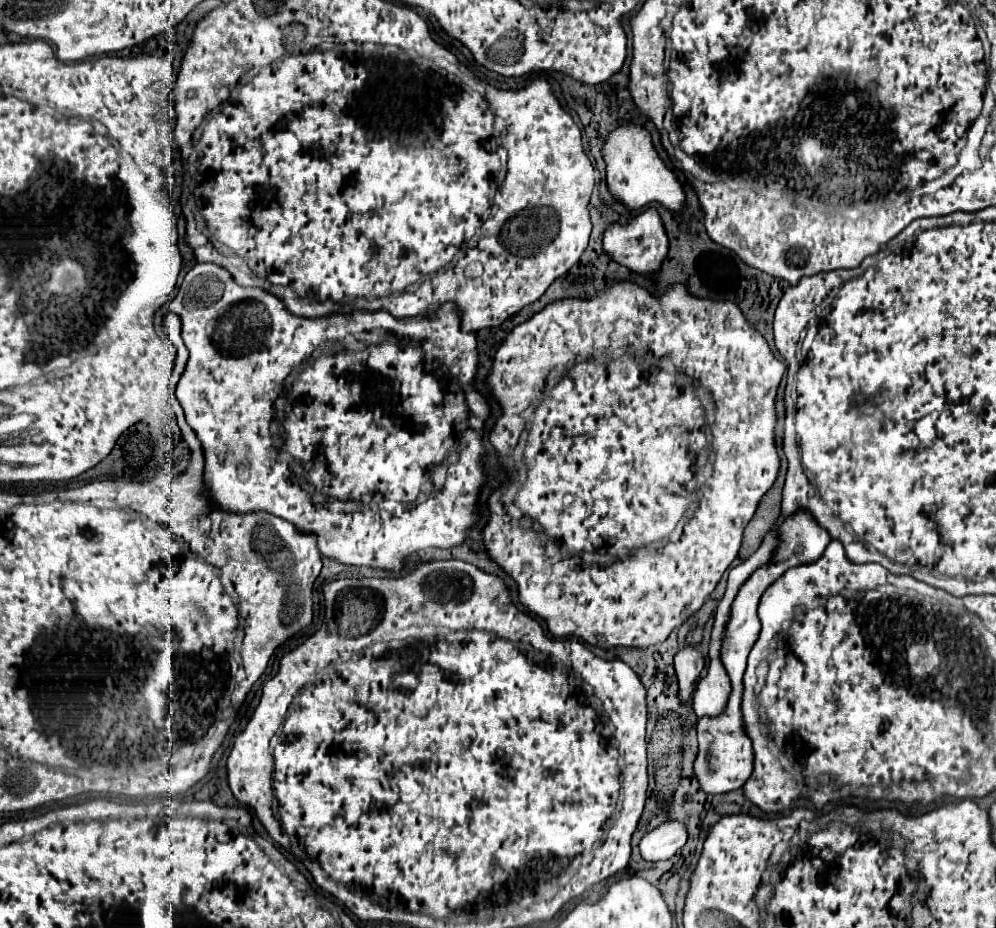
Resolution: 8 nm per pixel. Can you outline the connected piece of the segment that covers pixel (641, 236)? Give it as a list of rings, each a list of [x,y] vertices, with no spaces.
[[[650,206],[624,224],[612,222],[604,232],[602,248],[614,262],[628,266],[630,270],[636,270],[636,272],[642,272],[642,274],[652,274],[652,272],[660,270],[662,260],[668,252],[668,238],[666,238],[666,230],[664,230],[664,224],[660,220],[656,208]]]

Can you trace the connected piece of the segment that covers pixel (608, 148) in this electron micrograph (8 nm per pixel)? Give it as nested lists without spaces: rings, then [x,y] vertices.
[[[624,124],[618,126],[612,134],[608,134],[604,144],[604,160],[606,160],[606,180],[610,192],[628,208],[636,210],[648,206],[652,202],[664,204],[668,210],[680,212],[684,206],[684,190],[676,176],[664,166],[658,158],[648,132],[640,126]]]

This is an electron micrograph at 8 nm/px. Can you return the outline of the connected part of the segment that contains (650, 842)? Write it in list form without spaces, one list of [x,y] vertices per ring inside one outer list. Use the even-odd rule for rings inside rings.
[[[664,822],[650,834],[646,834],[638,848],[646,862],[660,862],[672,858],[688,840],[686,828],[680,822]]]

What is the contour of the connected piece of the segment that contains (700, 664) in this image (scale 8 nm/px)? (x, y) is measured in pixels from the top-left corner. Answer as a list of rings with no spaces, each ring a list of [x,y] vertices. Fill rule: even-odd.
[[[684,646],[676,656],[674,656],[674,668],[678,676],[678,700],[684,706],[690,706],[694,700],[694,688],[698,686],[700,672],[704,668],[704,658],[696,648]]]

